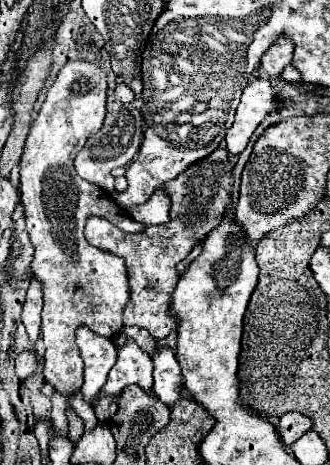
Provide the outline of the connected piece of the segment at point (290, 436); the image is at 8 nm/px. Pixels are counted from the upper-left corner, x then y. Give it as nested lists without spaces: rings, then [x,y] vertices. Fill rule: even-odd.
[[[288,413],[288,415],[280,417],[276,431],[282,437],[284,445],[292,445],[298,437],[308,433],[310,427],[312,427],[312,421],[308,417],[304,417],[302,413]]]

